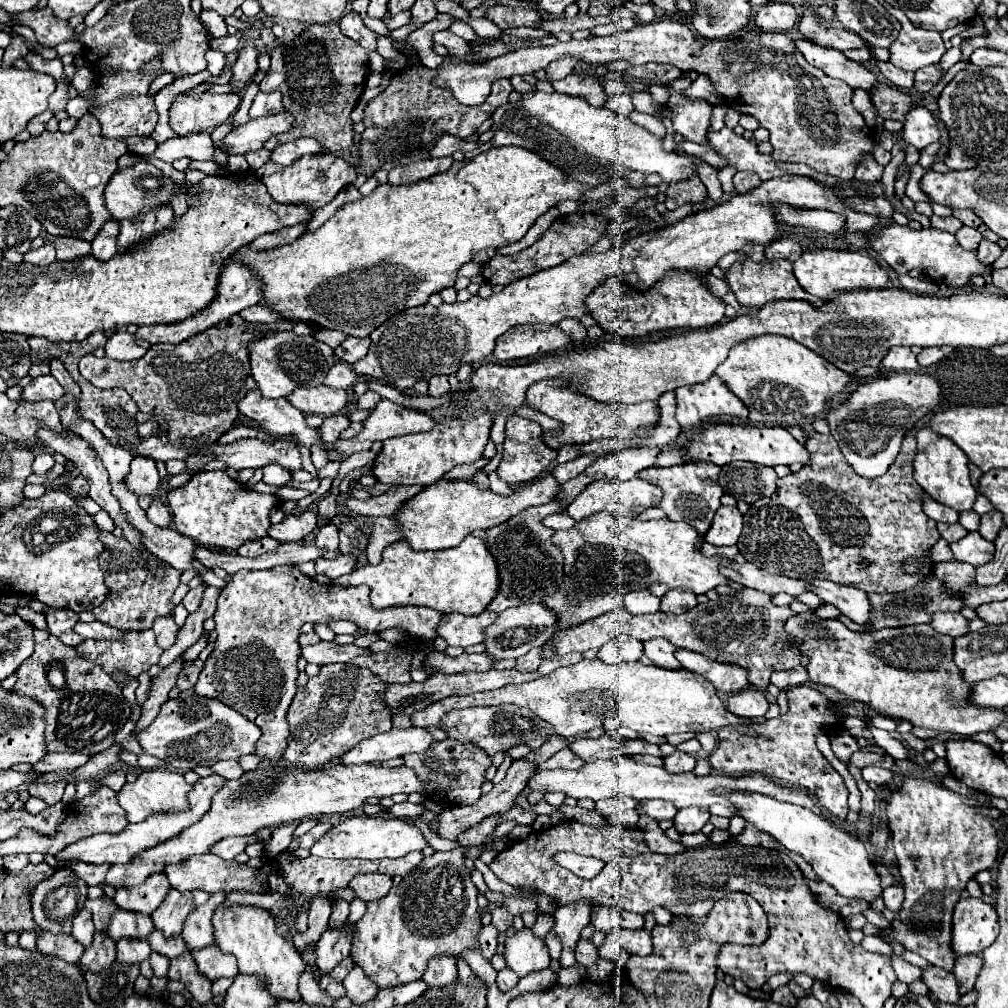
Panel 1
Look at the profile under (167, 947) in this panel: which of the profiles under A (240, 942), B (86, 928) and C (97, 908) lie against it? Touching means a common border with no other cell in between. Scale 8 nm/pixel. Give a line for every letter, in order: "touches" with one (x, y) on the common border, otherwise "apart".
A: apart
B: apart
C: apart

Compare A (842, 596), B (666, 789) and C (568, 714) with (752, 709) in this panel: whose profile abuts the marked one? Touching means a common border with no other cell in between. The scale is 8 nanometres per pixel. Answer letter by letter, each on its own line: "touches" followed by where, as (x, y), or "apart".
A: apart
B: apart
C: touches (732, 712)

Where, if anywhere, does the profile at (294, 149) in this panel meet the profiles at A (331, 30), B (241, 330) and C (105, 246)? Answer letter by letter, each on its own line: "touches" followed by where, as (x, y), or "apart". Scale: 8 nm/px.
A: touches (298, 138)
B: apart
C: apart

